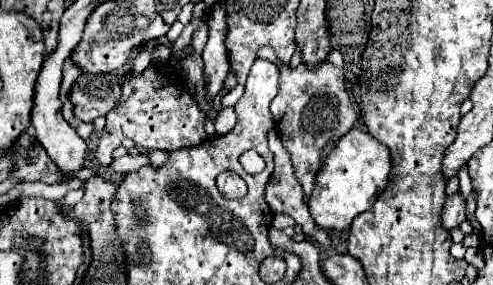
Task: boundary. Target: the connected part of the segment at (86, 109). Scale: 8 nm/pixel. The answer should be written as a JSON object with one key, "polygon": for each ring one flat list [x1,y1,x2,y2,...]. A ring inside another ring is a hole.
{"polygon":[[81,73,71,85,69,99,73,103,75,117,79,117,81,121,93,121,101,115,107,115,115,107,119,93,121,87,115,75]]}

